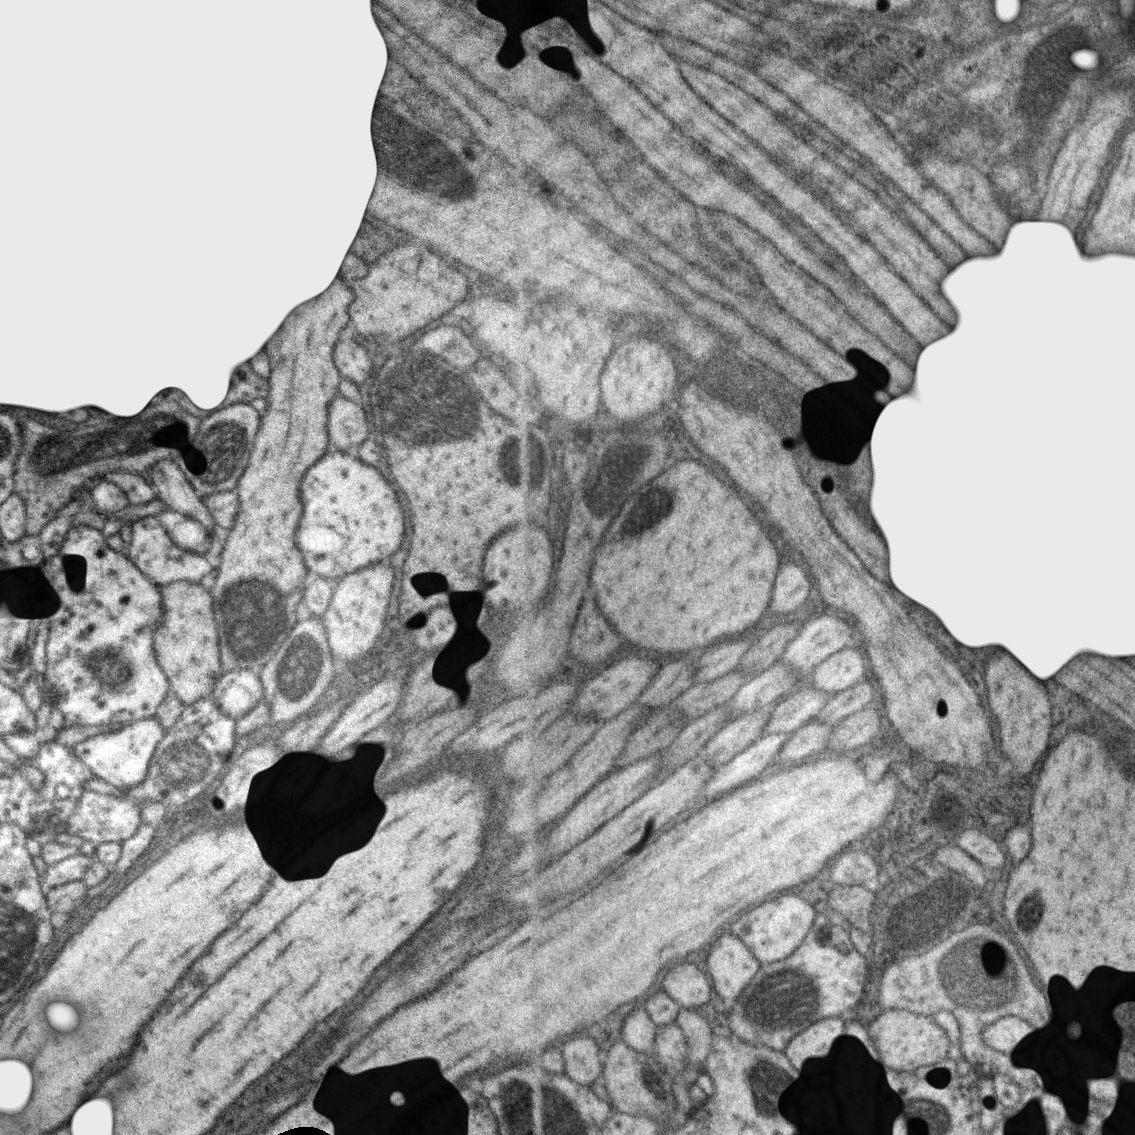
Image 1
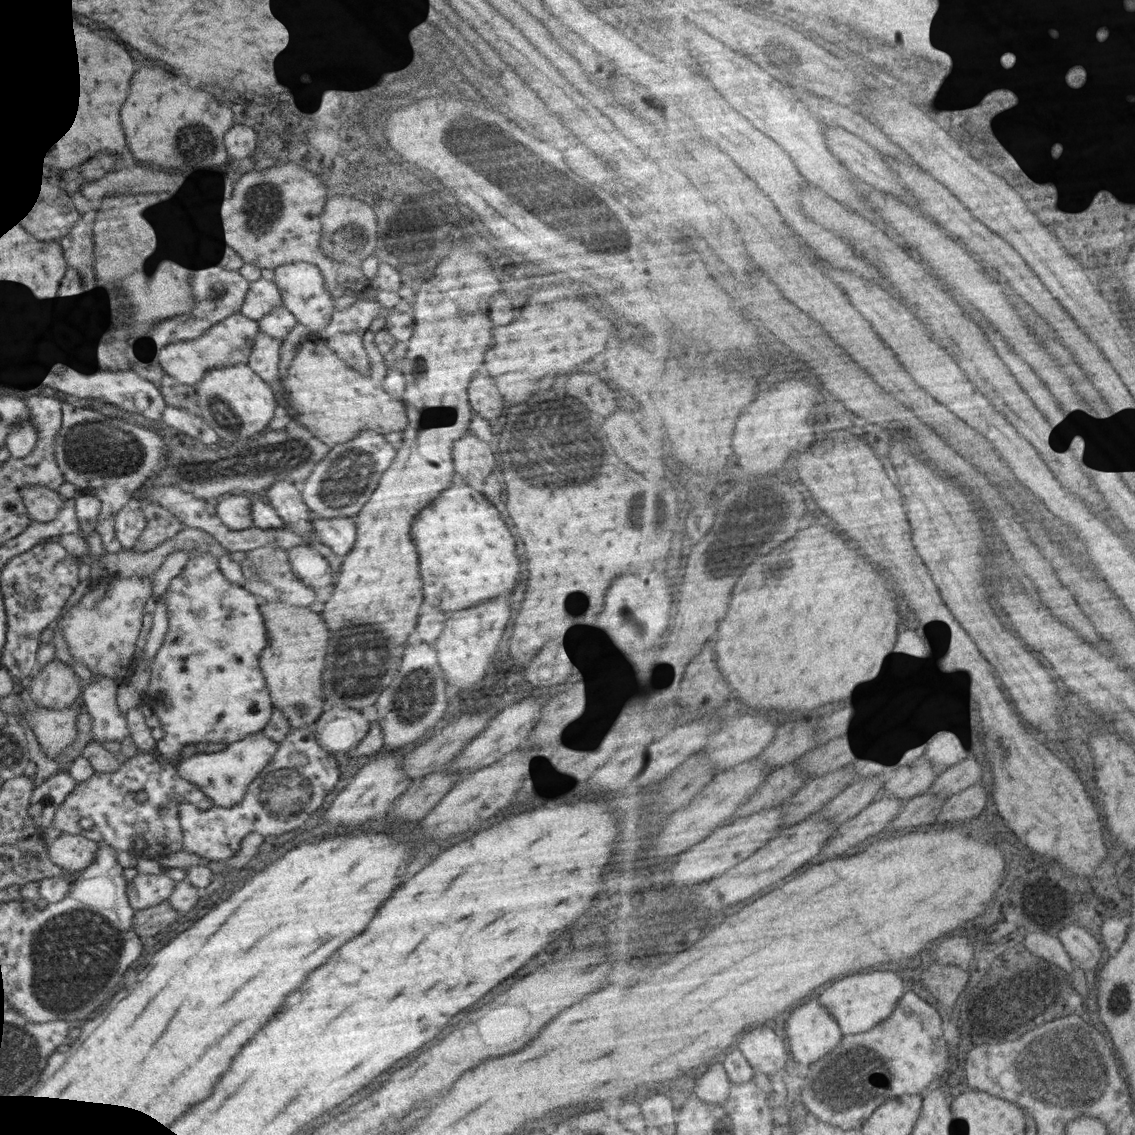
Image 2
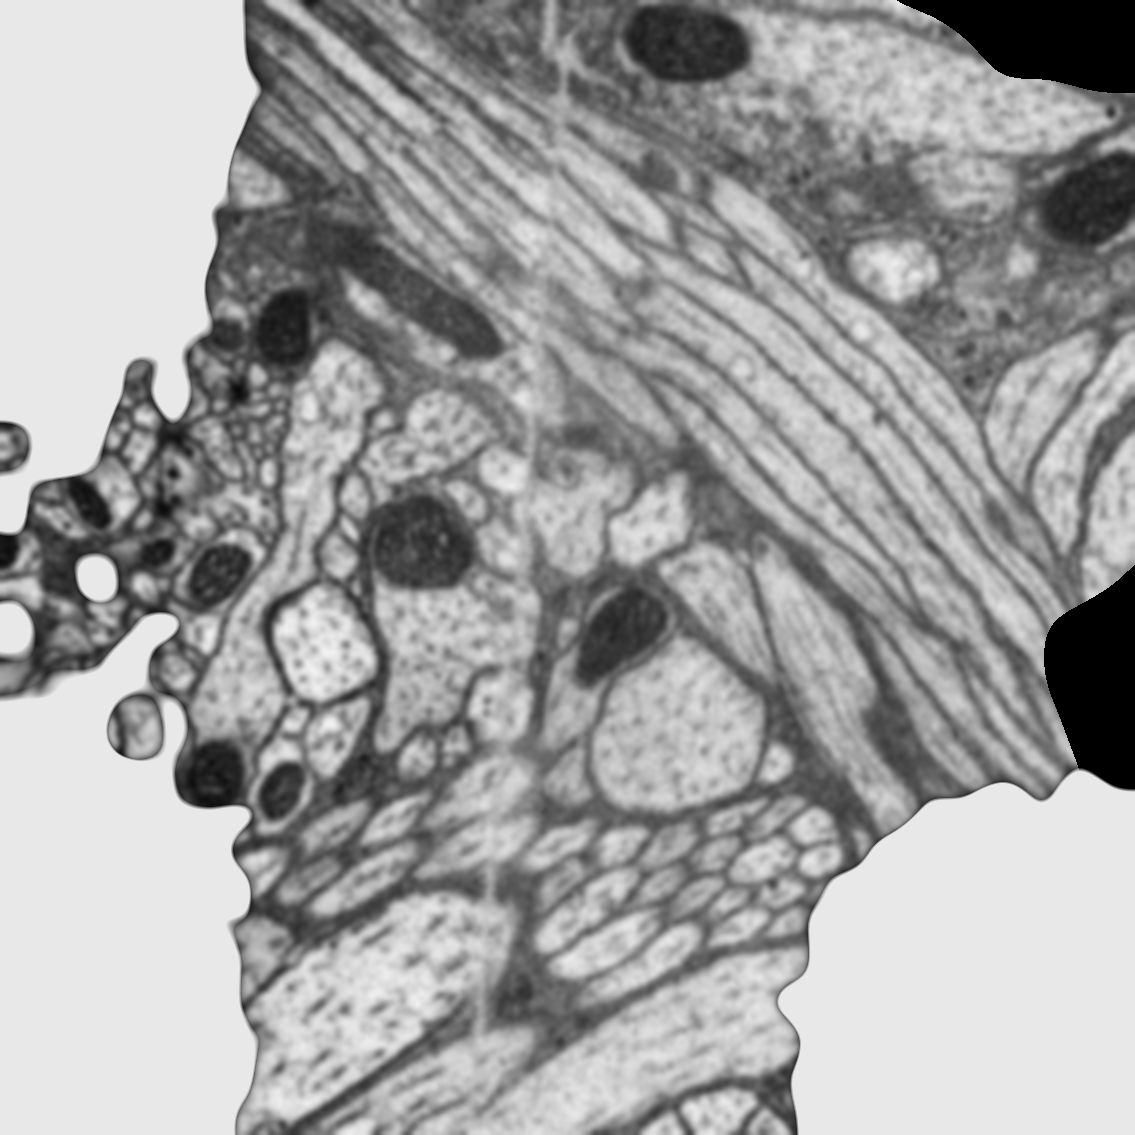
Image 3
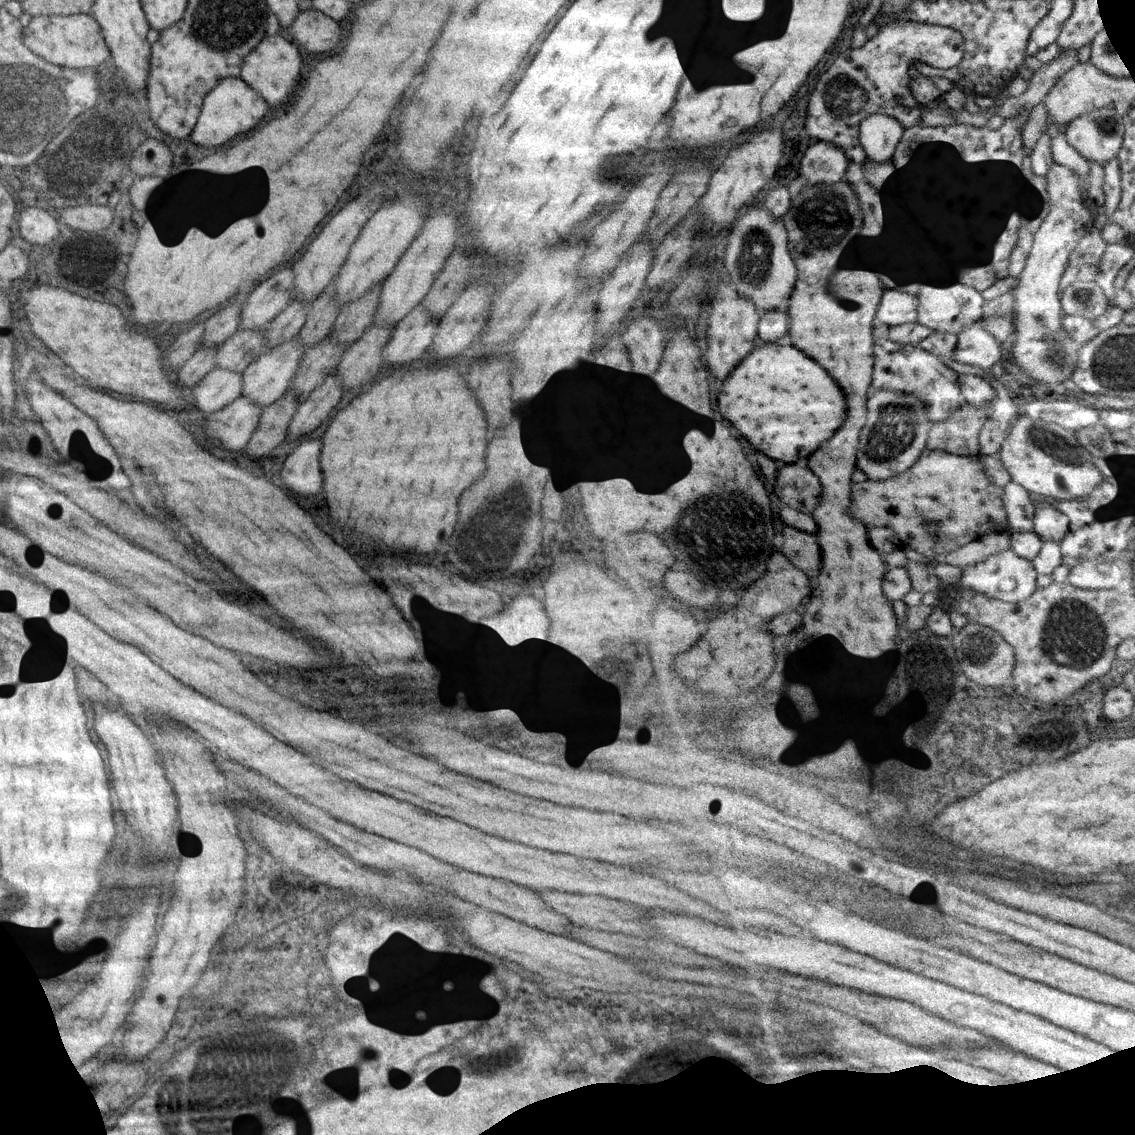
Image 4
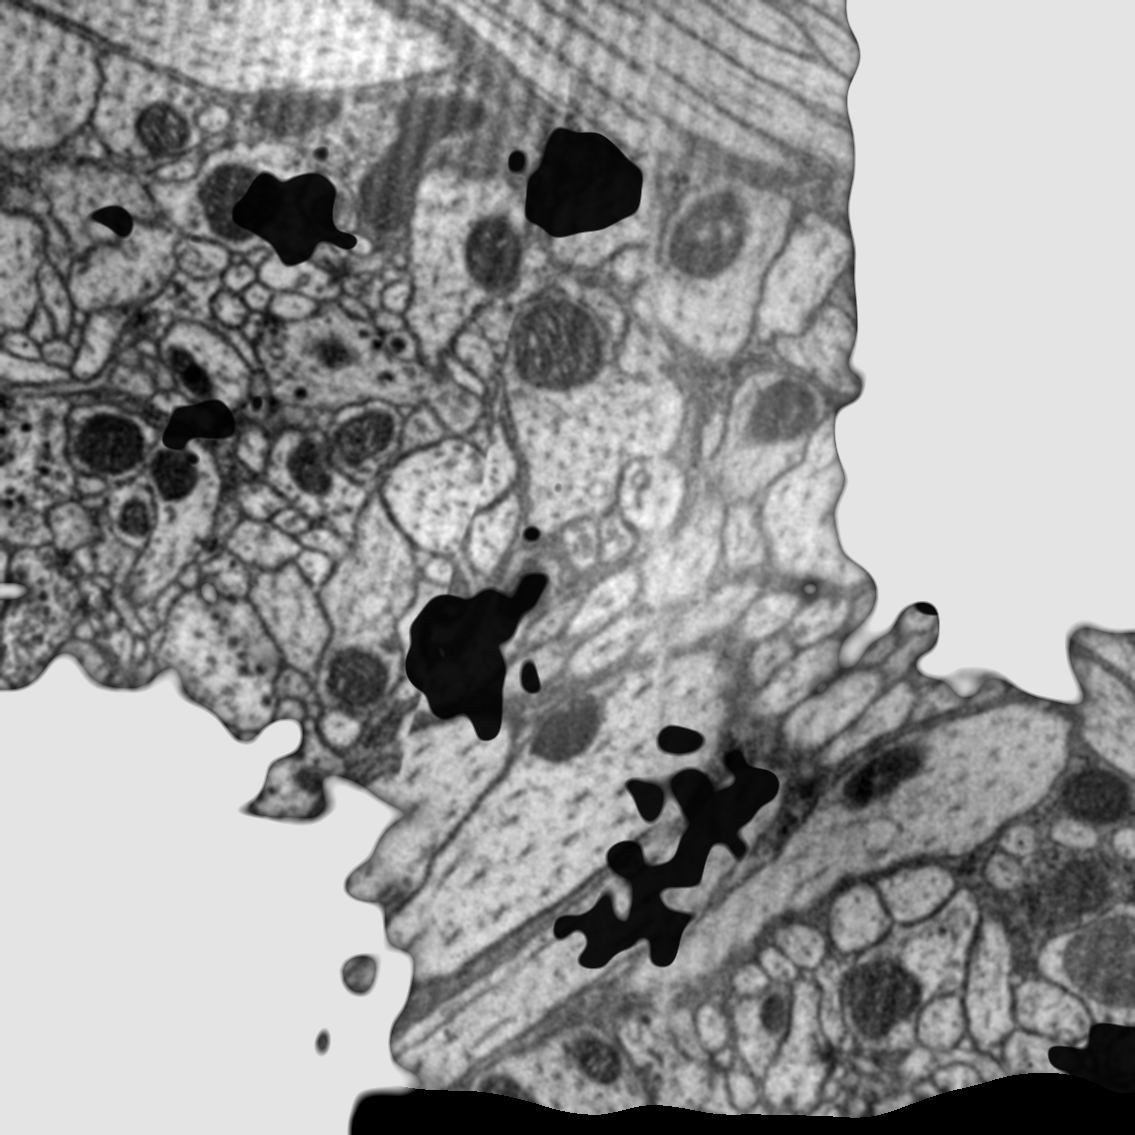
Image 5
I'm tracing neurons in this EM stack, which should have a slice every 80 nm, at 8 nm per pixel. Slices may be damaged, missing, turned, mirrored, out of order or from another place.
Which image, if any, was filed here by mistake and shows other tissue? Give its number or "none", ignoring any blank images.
none

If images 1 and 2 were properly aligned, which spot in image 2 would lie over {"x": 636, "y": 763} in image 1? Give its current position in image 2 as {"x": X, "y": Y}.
{"x": 735, "y": 828}

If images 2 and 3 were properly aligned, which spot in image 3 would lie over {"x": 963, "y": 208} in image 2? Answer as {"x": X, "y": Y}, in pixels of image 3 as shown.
{"x": 839, "y": 328}

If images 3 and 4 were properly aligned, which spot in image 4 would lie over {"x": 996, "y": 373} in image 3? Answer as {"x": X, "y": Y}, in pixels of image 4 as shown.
{"x": 251, "y": 898}

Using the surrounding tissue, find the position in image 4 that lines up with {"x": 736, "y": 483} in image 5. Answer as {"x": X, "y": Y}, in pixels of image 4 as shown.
{"x": 512, "y": 462}

